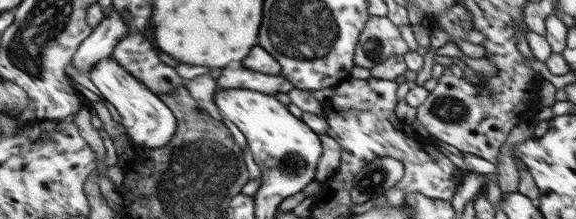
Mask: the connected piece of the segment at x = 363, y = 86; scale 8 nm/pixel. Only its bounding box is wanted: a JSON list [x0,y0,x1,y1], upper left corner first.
[322,77,460,202]

